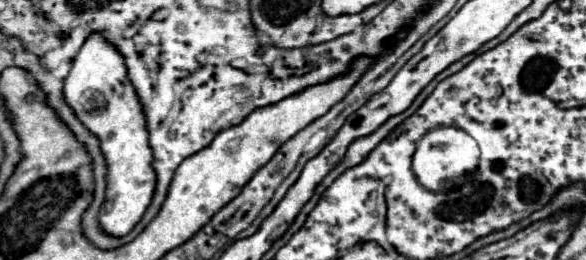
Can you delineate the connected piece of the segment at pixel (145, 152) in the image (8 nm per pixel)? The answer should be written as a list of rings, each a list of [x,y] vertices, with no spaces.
[[[95,34],[81,46],[73,60],[71,72],[65,78],[63,98],[73,108],[77,120],[101,144],[101,152],[107,164],[107,188],[97,220],[107,236],[121,238],[133,230],[133,226],[147,210],[147,204],[155,192],[155,172],[151,168],[151,148],[147,144],[149,138],[141,102],[133,84],[127,80],[123,56],[119,56],[117,48],[103,40],[103,36]]]

